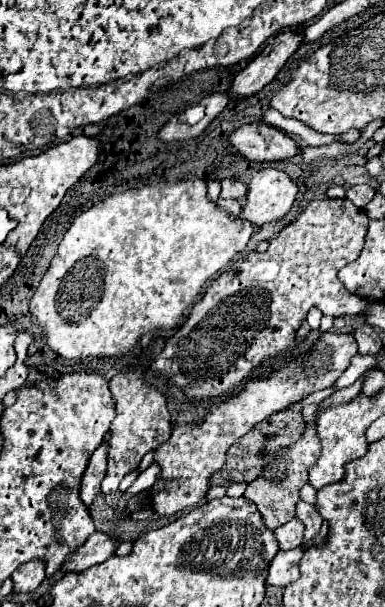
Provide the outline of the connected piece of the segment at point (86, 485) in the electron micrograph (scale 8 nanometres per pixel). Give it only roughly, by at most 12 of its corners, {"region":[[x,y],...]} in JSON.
{"region":[[108,441],[90,457],[82,477],[80,497],[90,507],[106,475]]}

